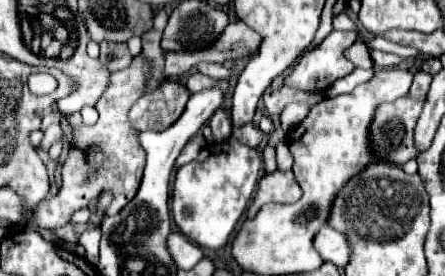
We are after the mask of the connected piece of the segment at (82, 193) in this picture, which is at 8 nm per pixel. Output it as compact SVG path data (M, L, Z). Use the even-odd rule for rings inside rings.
M142 56L134 58L126 70L114 72L110 78L110 86L96 104L100 118L92 128L76 126L72 146L69 147L66 162L62 166L62 188L56 198L46 198L34 210L32 222L40 228L50 228L64 241L76 240L70 224L72 214L80 208L92 206L102 190L112 190L114 200L108 206L108 216L118 214L138 192L142 170L144 170L144 150L138 144L136 130L128 122L130 106L144 94L148 64Z

